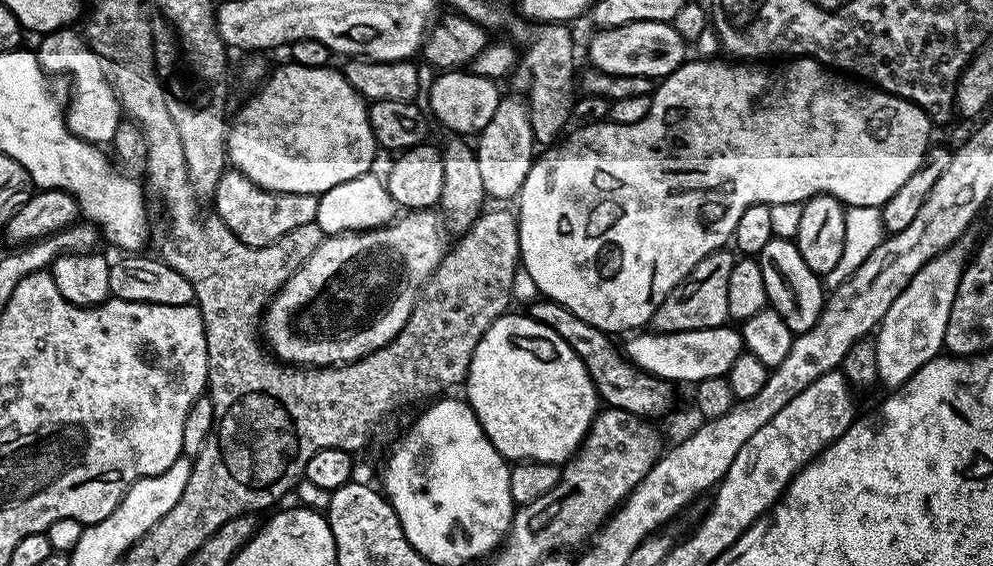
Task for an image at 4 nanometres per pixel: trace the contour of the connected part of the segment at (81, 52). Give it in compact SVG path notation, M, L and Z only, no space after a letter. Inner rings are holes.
M76 30L53 32L41 40L44 41L41 42L40 48L35 49L35 54L40 59L40 67L49 74L57 72L60 76L69 76L72 79L72 101L69 99L66 104L68 129L80 140L86 140L90 144L111 145L115 138L115 130L122 119L122 109L120 97L112 89L112 81L99 54Z

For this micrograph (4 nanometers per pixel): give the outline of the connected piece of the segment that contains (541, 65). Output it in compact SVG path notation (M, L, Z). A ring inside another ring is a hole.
M564 22L540 24L536 32L537 40L525 52L522 52L522 59L518 64L520 80L522 83L528 84L526 107L530 118L530 126L532 127L532 135L537 145L551 145L565 131L564 123L567 122L568 115L574 112L574 95L572 96L572 88L574 92L574 76L572 80L572 71L576 68L576 44L572 41L572 32L568 28L571 27Z

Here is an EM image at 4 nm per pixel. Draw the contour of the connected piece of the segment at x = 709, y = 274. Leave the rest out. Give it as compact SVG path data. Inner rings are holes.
M717 250L711 252L678 287L656 307L650 321L651 327L657 332L685 332L691 328L719 328L729 323L728 314L728 283L730 270L734 263L731 251Z

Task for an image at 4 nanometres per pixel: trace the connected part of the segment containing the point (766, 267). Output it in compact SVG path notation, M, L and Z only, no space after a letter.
M773 238L762 246L759 254L762 266L762 282L766 282L768 304L780 315L782 322L793 334L807 332L818 322L820 312L824 308L826 291L822 285L821 277L816 275L802 258L795 239Z

